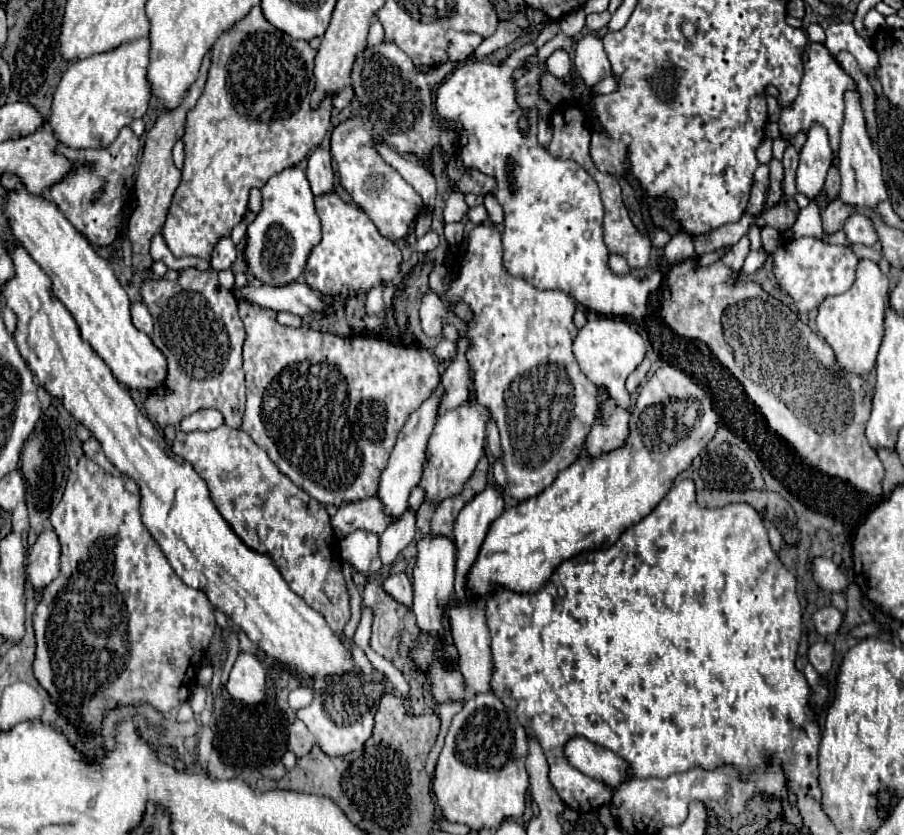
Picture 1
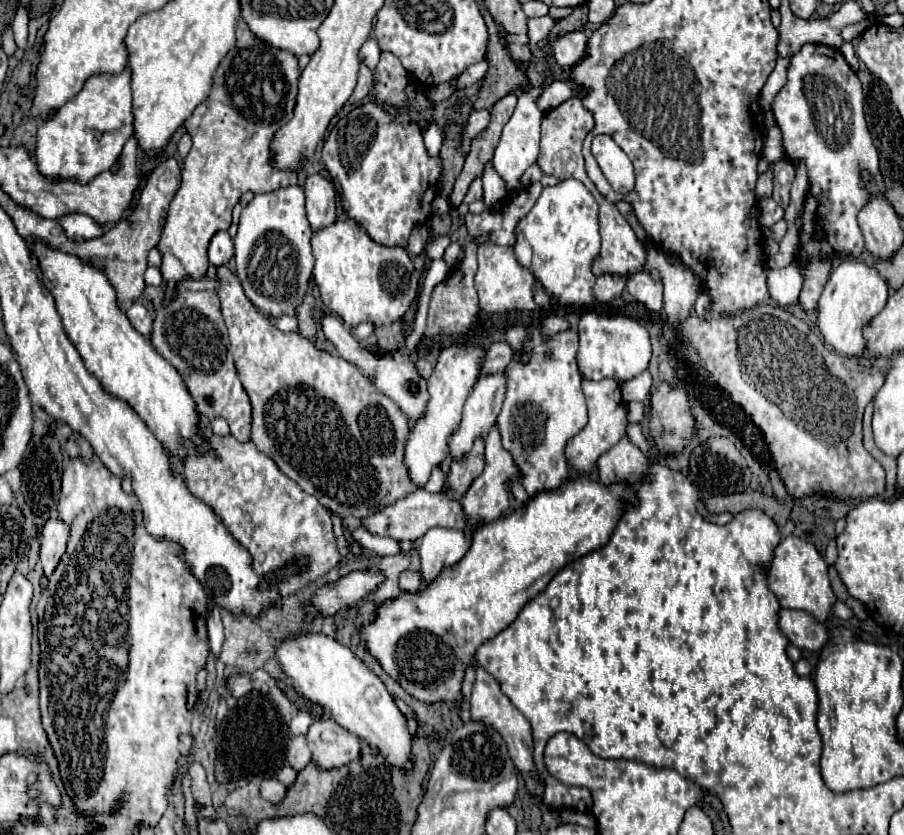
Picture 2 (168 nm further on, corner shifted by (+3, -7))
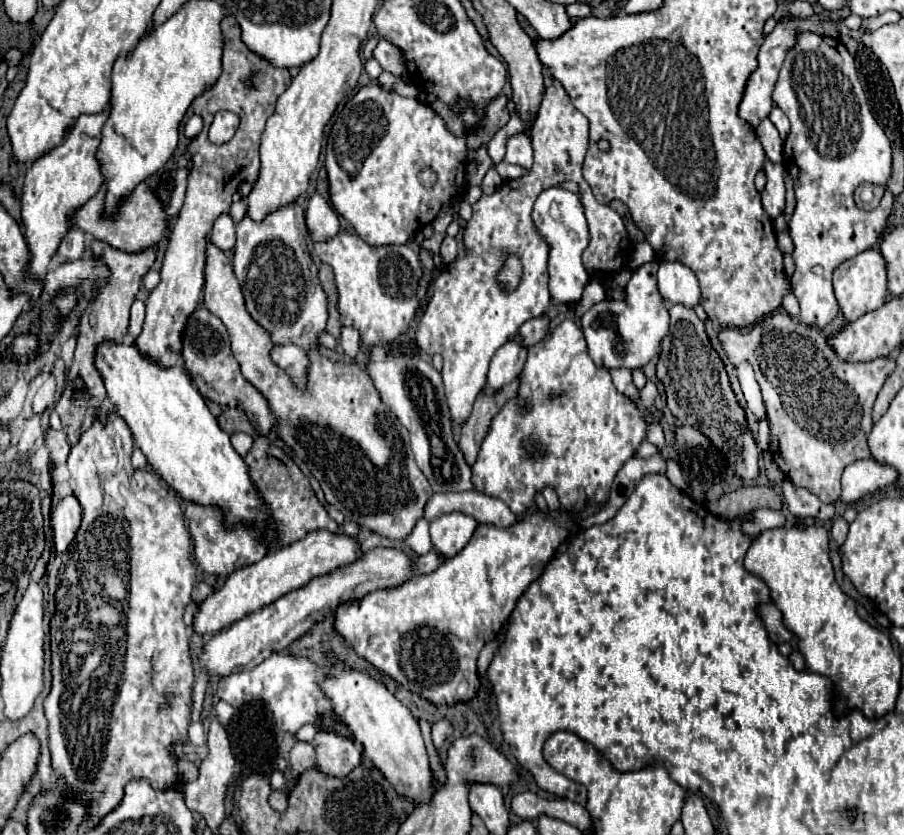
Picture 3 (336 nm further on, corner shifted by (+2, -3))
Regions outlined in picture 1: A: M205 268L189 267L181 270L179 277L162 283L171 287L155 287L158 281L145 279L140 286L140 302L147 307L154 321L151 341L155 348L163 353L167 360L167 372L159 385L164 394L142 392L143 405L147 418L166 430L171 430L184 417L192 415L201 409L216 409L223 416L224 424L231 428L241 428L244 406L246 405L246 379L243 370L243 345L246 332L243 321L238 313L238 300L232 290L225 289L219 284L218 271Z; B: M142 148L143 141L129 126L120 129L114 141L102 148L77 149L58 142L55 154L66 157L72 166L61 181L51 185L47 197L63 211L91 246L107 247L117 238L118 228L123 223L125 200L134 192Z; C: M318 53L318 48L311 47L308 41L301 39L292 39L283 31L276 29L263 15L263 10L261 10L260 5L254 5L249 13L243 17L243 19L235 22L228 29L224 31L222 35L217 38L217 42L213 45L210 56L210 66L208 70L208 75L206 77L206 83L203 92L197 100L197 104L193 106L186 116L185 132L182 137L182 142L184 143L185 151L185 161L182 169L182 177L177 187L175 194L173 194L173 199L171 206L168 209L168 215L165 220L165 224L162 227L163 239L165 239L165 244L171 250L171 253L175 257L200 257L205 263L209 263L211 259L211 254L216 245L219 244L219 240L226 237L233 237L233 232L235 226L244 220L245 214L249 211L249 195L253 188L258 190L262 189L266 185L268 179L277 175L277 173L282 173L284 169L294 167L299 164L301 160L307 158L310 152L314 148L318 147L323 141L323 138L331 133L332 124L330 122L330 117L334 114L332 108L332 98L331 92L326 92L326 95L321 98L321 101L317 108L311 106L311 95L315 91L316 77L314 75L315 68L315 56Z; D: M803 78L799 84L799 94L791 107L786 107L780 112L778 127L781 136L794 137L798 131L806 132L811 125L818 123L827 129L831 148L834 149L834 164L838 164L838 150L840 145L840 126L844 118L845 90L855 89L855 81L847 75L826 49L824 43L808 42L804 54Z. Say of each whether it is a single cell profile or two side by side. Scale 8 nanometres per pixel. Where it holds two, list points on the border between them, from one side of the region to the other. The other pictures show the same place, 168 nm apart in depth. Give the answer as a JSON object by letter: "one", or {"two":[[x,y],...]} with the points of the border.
{"A":"one","B":"one","C":"one","D":"one"}

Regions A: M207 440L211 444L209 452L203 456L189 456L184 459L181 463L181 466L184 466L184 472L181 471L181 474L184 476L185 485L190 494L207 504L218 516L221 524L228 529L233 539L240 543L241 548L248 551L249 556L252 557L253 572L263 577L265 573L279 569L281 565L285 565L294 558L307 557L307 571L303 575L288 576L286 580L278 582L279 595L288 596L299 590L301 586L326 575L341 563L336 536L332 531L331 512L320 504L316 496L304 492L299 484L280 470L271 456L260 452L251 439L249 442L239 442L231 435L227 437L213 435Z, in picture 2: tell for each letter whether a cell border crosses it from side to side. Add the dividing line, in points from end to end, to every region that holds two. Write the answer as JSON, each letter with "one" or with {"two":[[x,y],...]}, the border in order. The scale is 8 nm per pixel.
{"A":"one"}

